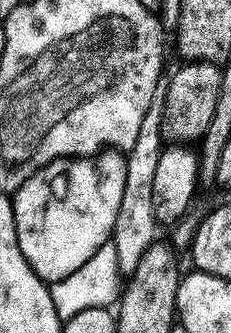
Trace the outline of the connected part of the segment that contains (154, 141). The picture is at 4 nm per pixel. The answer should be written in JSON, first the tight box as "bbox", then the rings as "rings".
{"bbox":[110,96,166,275],"rings":[[[156,96],[150,103],[146,115],[142,118],[142,128],[138,131],[138,139],[134,139],[134,147],[127,150],[126,187],[122,191],[122,203],[118,207],[118,219],[112,228],[110,244],[116,249],[118,267],[121,274],[131,275],[142,255],[157,240],[158,224],[154,215],[153,182],[154,171],[157,170],[159,157],[166,148],[166,138],[162,131],[164,122],[164,98]]]}

